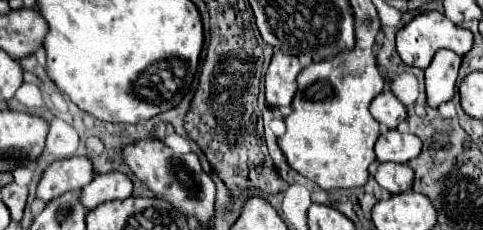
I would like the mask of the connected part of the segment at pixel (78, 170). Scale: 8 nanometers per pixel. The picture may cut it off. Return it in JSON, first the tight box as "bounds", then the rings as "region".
{"bounds":[36,156,92,204],"region":[[[74,156],[66,160],[54,160],[42,174],[36,190],[36,198],[44,204],[50,200],[72,192],[82,190],[92,180],[92,164],[86,156]]]}

